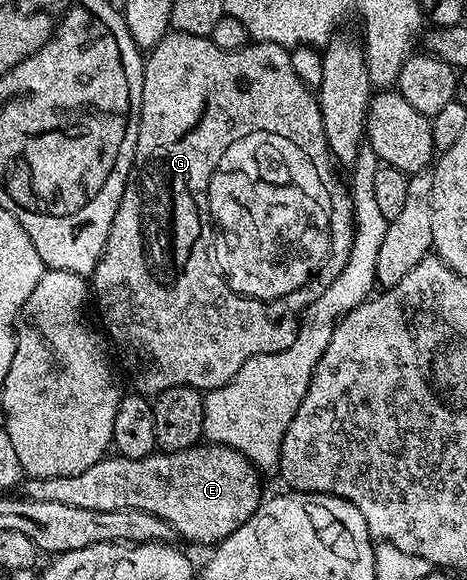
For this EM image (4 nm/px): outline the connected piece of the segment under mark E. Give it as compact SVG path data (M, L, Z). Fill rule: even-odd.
M197 444L173 454L153 452L145 458L121 458L105 456L90 464L86 472L74 476L50 476L49 478L25 477L22 482L23 497L30 500L50 500L54 504L74 504L74 508L94 508L94 512L111 510L145 510L172 525L173 531L188 542L201 542L207 548L215 547L230 532L237 530L262 501L260 494L261 471L256 469L242 452L229 446Z

